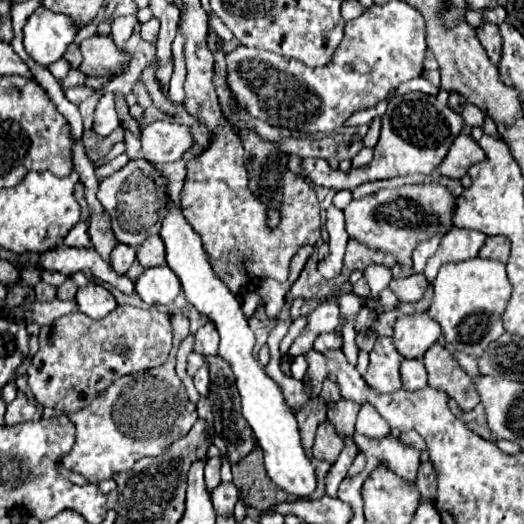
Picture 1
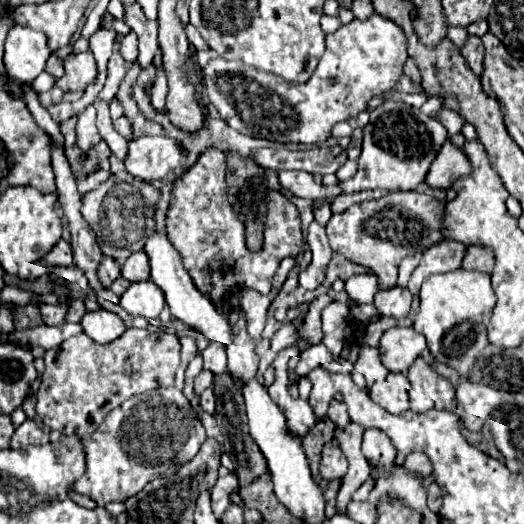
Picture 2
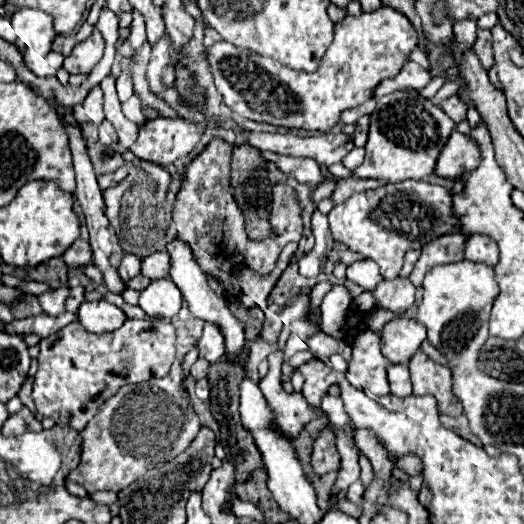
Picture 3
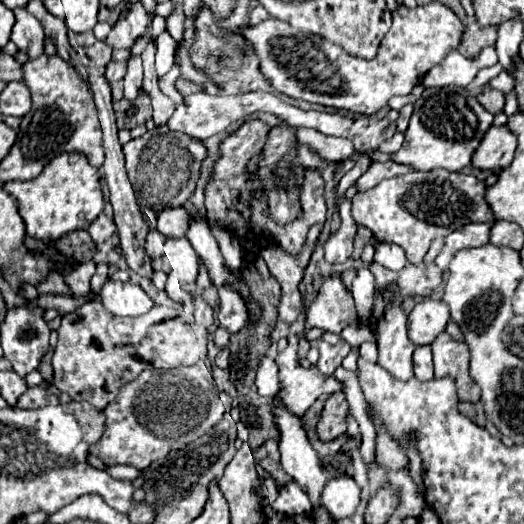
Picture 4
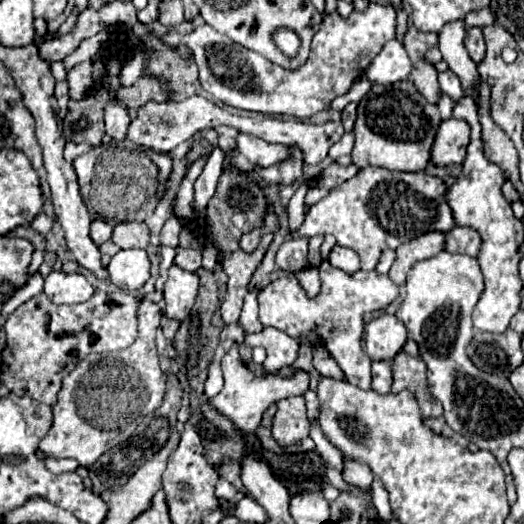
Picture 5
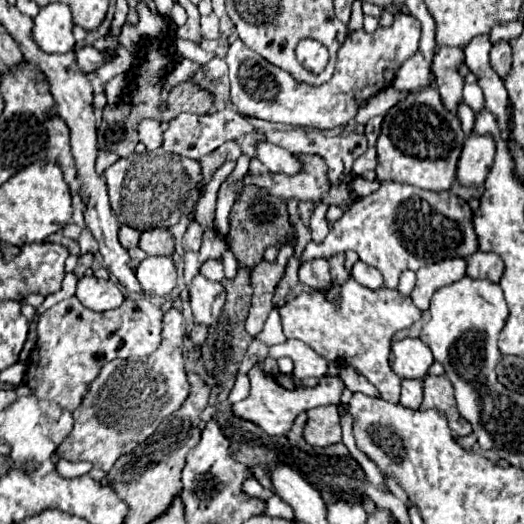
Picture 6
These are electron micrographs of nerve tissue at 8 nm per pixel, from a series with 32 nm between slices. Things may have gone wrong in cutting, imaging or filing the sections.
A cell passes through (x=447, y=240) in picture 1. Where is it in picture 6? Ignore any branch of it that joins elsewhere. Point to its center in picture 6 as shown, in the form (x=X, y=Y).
(x=429, y=278)

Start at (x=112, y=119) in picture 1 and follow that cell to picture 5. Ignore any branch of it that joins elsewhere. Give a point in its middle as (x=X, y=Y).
(x=80, y=78)

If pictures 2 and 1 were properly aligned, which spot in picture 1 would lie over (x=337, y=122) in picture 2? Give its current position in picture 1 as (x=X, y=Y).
(x=355, y=110)

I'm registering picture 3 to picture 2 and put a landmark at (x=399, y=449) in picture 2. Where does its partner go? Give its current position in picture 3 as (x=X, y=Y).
(x=392, y=446)

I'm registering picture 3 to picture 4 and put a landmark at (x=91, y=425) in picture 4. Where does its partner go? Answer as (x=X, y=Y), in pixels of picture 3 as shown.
(x=71, y=451)

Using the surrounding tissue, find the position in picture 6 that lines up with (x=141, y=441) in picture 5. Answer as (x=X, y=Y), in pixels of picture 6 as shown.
(x=160, y=441)

